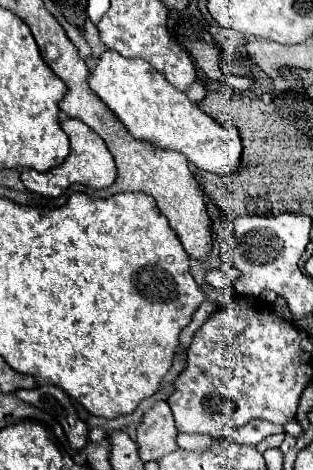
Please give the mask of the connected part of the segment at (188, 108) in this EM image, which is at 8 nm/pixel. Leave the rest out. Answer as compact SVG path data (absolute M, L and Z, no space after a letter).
M105 50L89 74L89 86L121 118L133 138L145 140L155 148L177 150L197 168L207 172L233 174L239 168L239 130L235 126L223 128L219 122L199 110L197 104L191 104L185 92L179 92L173 84L167 84L167 80L141 58L125 58L115 50Z

